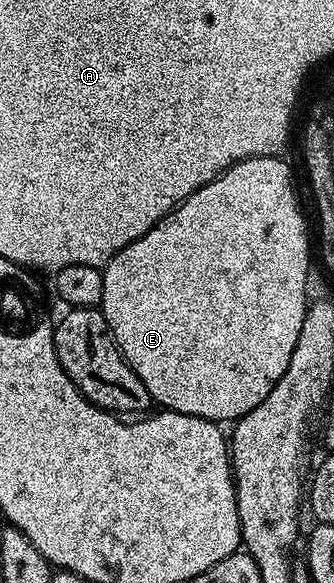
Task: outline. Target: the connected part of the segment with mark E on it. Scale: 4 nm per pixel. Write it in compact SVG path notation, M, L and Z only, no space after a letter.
M274 156L272 158L248 158L242 162L237 162L234 166L225 170L214 182L208 182L203 188L199 188L192 196L185 199L176 210L171 211L165 219L159 224L155 224L143 235L139 240L135 240L131 244L127 244L127 248L123 248L115 255L111 261L106 262L103 267L103 300L99 307L101 315L107 320L110 332L113 333L113 342L121 349L121 355L125 358L125 363L135 372L135 376L139 376L139 380L147 388L150 399L154 403L158 402L158 407L174 410L180 414L187 416L195 416L196 418L205 418L208 422L216 422L218 424L232 423L234 420L241 418L247 412L251 412L259 404L263 404L263 400L267 400L267 396L271 392L271 388L275 388L275 384L283 376L283 372L287 372L287 364L291 364L291 352L295 352L295 344L299 340L299 332L303 328L303 316L307 305L307 297L305 298L305 285L309 282L309 230L305 227L305 218L301 215L301 206L297 203L297 190L293 187L293 170L284 162L284 157Z

